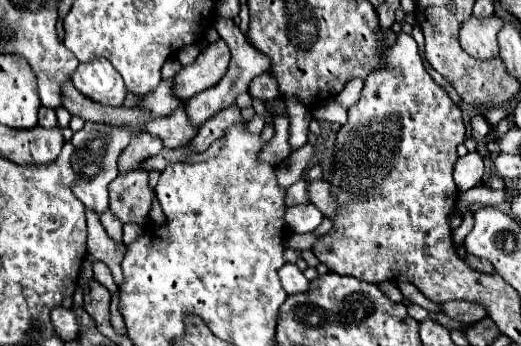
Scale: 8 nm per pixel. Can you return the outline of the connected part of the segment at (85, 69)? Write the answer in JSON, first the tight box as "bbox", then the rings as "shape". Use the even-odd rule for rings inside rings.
{"bbox":[72,58,128,106],"shape":[[[102,58],[88,64],[78,64],[72,74],[72,82],[86,98],[104,106],[122,106],[128,94],[116,68]]]}

